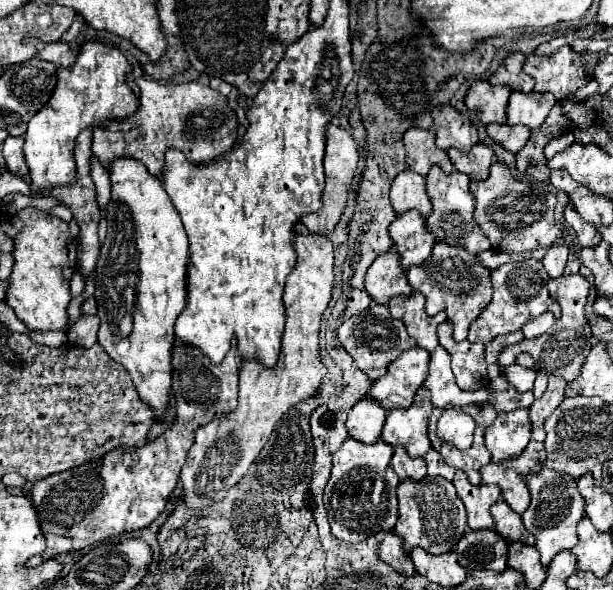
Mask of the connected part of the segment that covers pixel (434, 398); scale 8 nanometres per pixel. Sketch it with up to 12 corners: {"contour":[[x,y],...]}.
{"contour":[[431,353],[423,385],[435,407],[485,403],[489,387],[463,391],[455,385],[449,353]]}

